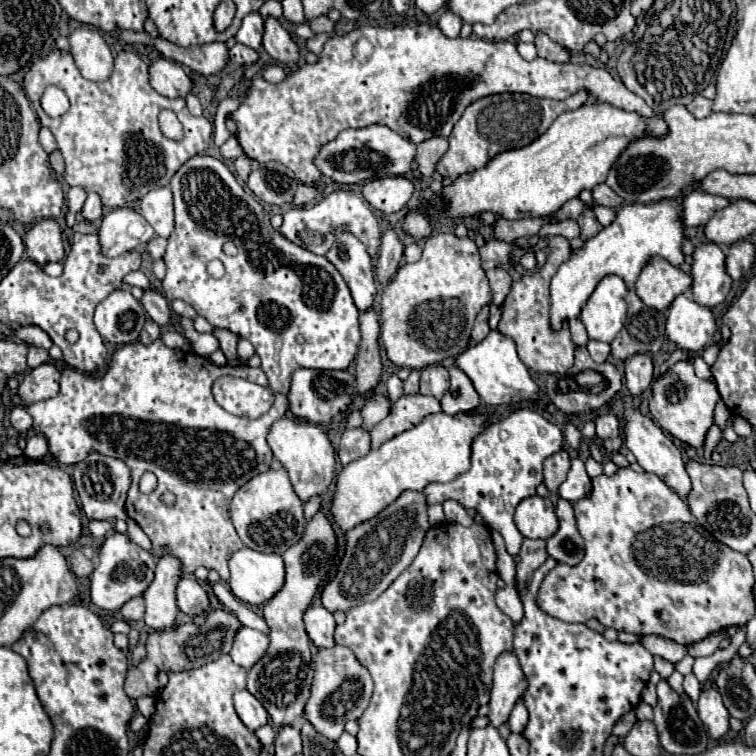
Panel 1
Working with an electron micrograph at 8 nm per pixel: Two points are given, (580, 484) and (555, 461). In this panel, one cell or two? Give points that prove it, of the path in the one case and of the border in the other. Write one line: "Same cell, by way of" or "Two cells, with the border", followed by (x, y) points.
Two cells, with the border (556, 496), (556, 494), (558, 493), (558, 488), (562, 485), (562, 482), (566, 480), (568, 472), (570, 471), (571, 459), (573, 456)

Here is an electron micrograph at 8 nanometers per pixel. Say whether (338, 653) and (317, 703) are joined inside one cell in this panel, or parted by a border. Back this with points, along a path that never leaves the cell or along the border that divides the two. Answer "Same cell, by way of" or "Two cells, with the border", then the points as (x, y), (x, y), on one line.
Same cell, by way of (336, 681)

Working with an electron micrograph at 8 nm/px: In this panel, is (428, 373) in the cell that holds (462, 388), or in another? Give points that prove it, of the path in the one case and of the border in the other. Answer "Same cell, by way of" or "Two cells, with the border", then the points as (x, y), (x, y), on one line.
Two cells, with the border (440, 401), (442, 401), (444, 394), (446, 394), (446, 392), (450, 389), (448, 366)

